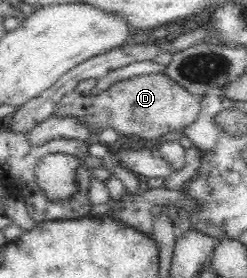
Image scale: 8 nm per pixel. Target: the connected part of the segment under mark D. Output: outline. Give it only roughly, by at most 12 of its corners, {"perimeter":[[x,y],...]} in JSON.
{"perimeter":[[166,74],[95,96],[68,92],[55,115],[95,134],[158,140],[198,118],[200,102]]}

